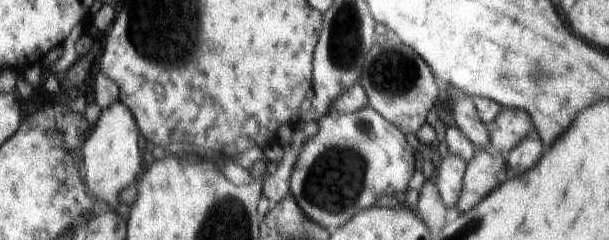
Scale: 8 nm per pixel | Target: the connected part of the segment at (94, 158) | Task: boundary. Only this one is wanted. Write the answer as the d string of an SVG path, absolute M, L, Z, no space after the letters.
M120 100L101 110L93 133L82 143L84 148L81 150L86 184L100 202L116 207L120 202L120 192L129 184L136 184L145 169L141 156L143 141L131 110Z

